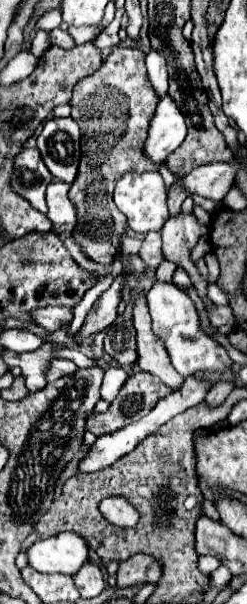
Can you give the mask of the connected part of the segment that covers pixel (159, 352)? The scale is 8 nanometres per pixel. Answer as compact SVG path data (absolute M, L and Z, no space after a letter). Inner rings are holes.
M136 295L132 313L134 313L134 327L138 333L138 367L146 373L156 375L166 387L180 389L184 377L176 373L164 345L160 345L160 341L152 333L144 295Z

